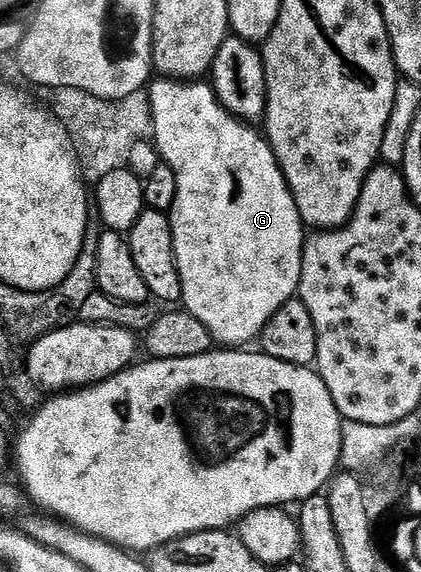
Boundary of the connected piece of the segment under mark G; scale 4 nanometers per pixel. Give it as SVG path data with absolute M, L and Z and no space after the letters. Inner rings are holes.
M158 78L149 85L150 113L152 114L152 143L158 150L161 163L166 164L176 174L176 202L168 213L172 226L174 257L182 283L181 307L200 318L207 330L214 335L215 341L222 346L246 346L249 340L257 341L262 327L270 321L272 314L284 306L284 302L295 299L298 294L300 270L302 269L302 246L304 243L304 225L296 202L290 193L288 182L280 170L274 151L261 131L253 132L249 123L243 122L230 113L218 100L213 87L204 82L187 82L185 79Z

